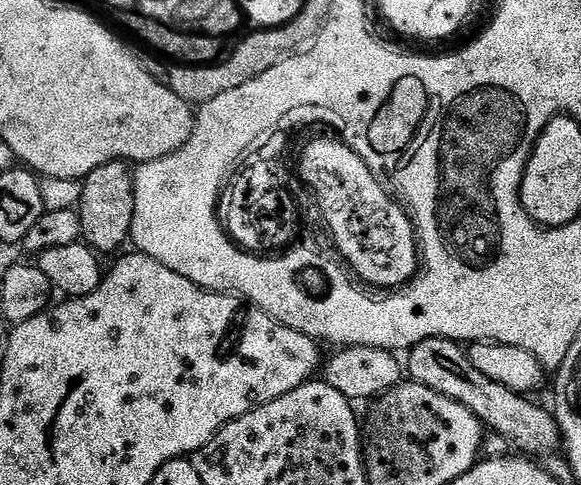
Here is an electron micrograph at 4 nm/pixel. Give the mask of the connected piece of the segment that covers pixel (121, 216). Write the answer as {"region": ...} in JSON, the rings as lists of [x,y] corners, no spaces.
{"region":[[[111,162],[102,164],[102,168],[94,168],[88,177],[83,179],[80,188],[78,213],[82,224],[82,238],[87,245],[101,255],[115,255],[123,242],[127,243],[132,237],[132,221],[134,220],[134,184],[132,183],[133,167],[127,162]]]}

